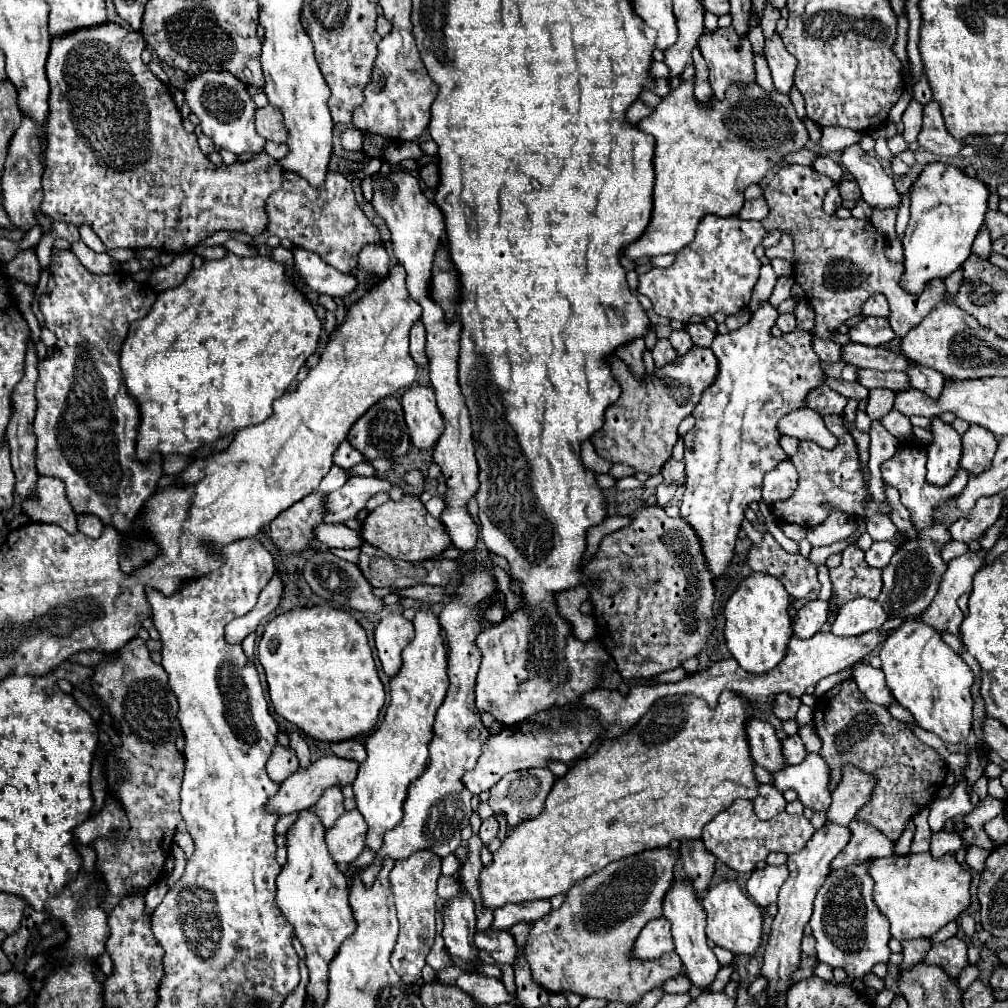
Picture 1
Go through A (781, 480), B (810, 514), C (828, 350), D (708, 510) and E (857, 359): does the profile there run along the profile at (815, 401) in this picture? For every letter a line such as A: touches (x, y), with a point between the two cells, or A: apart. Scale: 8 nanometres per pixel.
A: apart
B: touches (832, 414)
C: apart
D: touches (809, 392)
E: apart

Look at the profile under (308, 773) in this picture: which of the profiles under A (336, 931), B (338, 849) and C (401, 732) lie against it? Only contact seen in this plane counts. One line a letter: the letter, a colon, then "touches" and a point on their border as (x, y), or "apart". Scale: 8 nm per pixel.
A: touches (305, 808)
B: apart
C: touches (356, 774)

